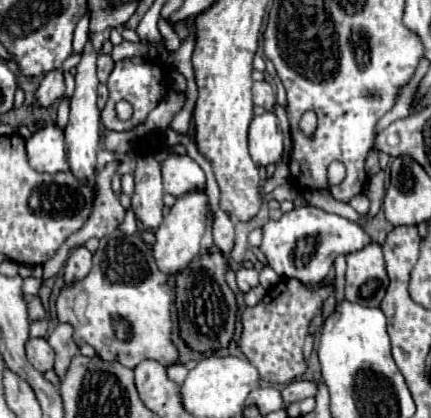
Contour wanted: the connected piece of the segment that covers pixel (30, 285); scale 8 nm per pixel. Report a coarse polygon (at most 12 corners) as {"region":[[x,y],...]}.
{"region":[[25,278],[22,285],[23,295],[35,295],[43,279]]}

